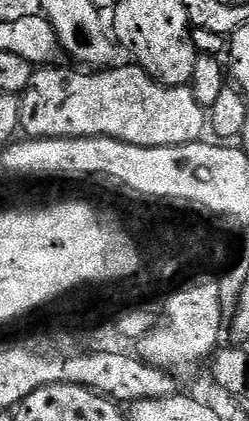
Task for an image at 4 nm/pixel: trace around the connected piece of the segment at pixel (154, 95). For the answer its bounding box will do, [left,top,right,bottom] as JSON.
[19,65,206,147]

